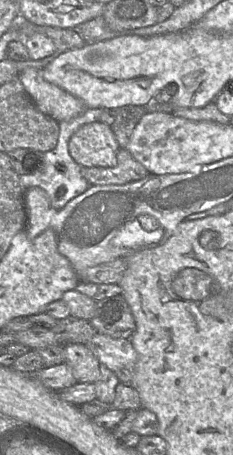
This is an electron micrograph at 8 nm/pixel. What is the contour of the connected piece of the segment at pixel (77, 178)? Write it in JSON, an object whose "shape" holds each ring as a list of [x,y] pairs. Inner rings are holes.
{"shape":[[[102,108],[86,109],[75,118],[59,122],[58,143],[53,150],[43,153],[43,168],[34,174],[19,175],[20,184],[24,191],[32,187],[39,187],[47,193],[51,206],[55,209],[61,209],[71,199],[81,195],[89,188],[90,184],[81,173],[82,166],[74,161],[68,151],[68,142],[82,125],[98,121],[103,110]]]}

